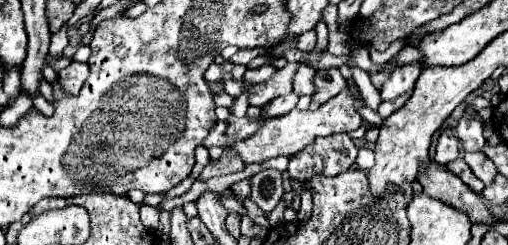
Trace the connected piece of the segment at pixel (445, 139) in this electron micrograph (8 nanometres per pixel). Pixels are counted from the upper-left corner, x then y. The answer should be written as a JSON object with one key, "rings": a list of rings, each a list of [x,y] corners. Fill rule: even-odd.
{"rings":[[[443,130],[439,136],[439,144],[437,144],[437,152],[435,152],[435,162],[437,164],[447,164],[459,158],[459,150],[461,150],[461,142],[455,136],[453,130]]]}

